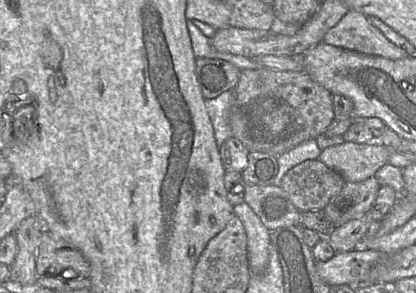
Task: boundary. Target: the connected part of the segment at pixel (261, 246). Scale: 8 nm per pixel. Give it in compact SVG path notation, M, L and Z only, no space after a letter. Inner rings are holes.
M246 203L233 208L241 220L247 236L247 254L251 274L261 274L269 260L270 231Z

